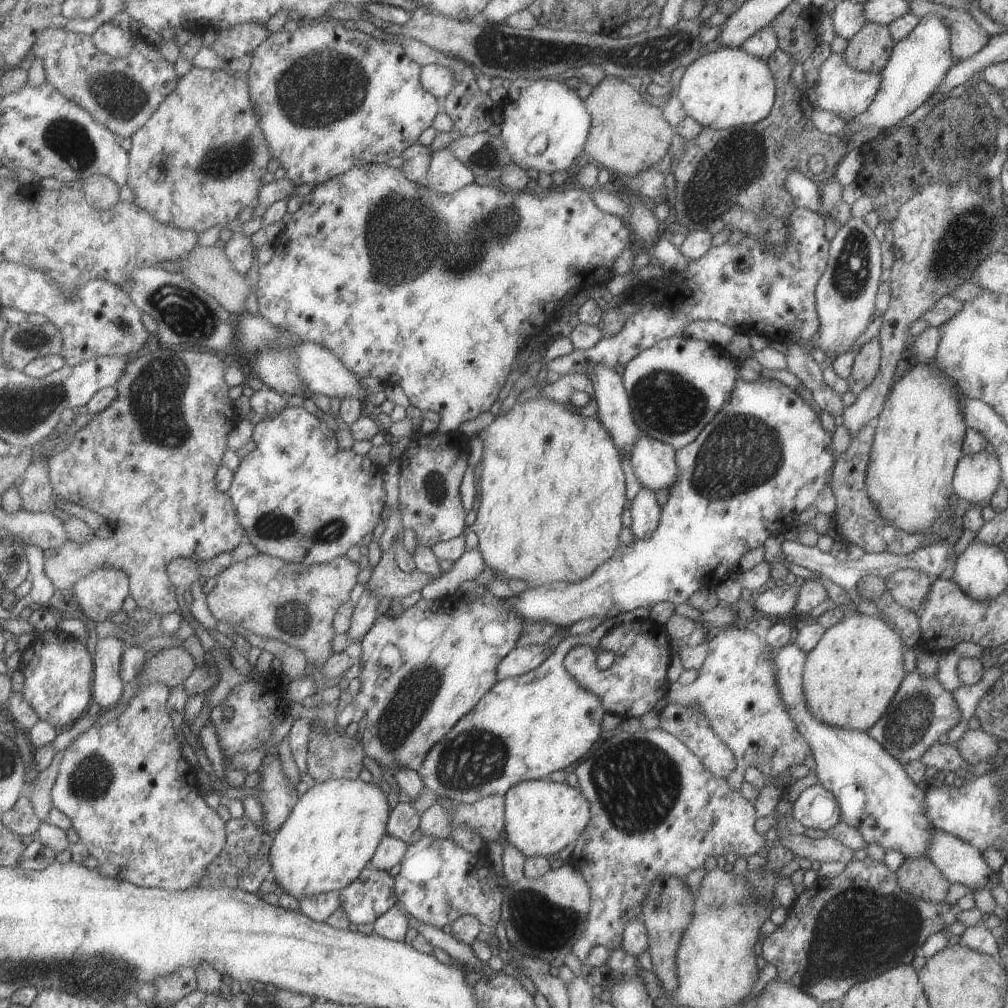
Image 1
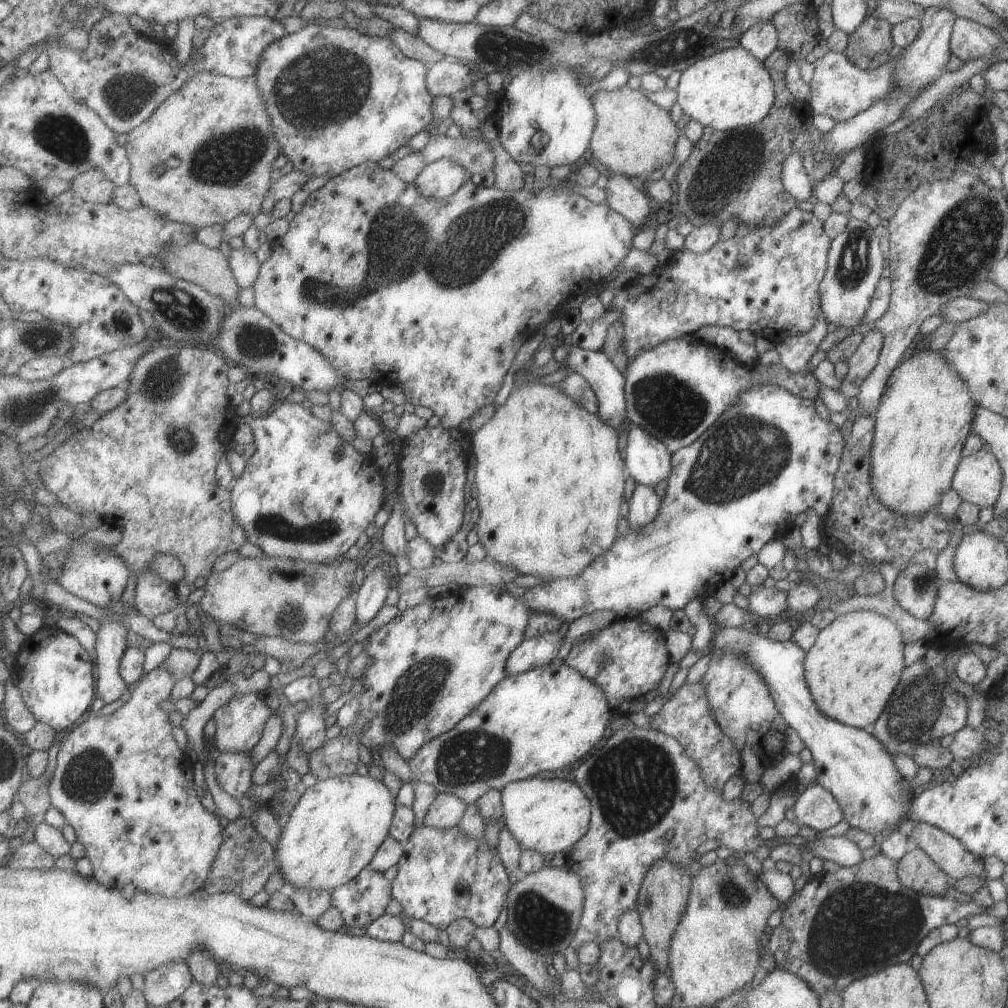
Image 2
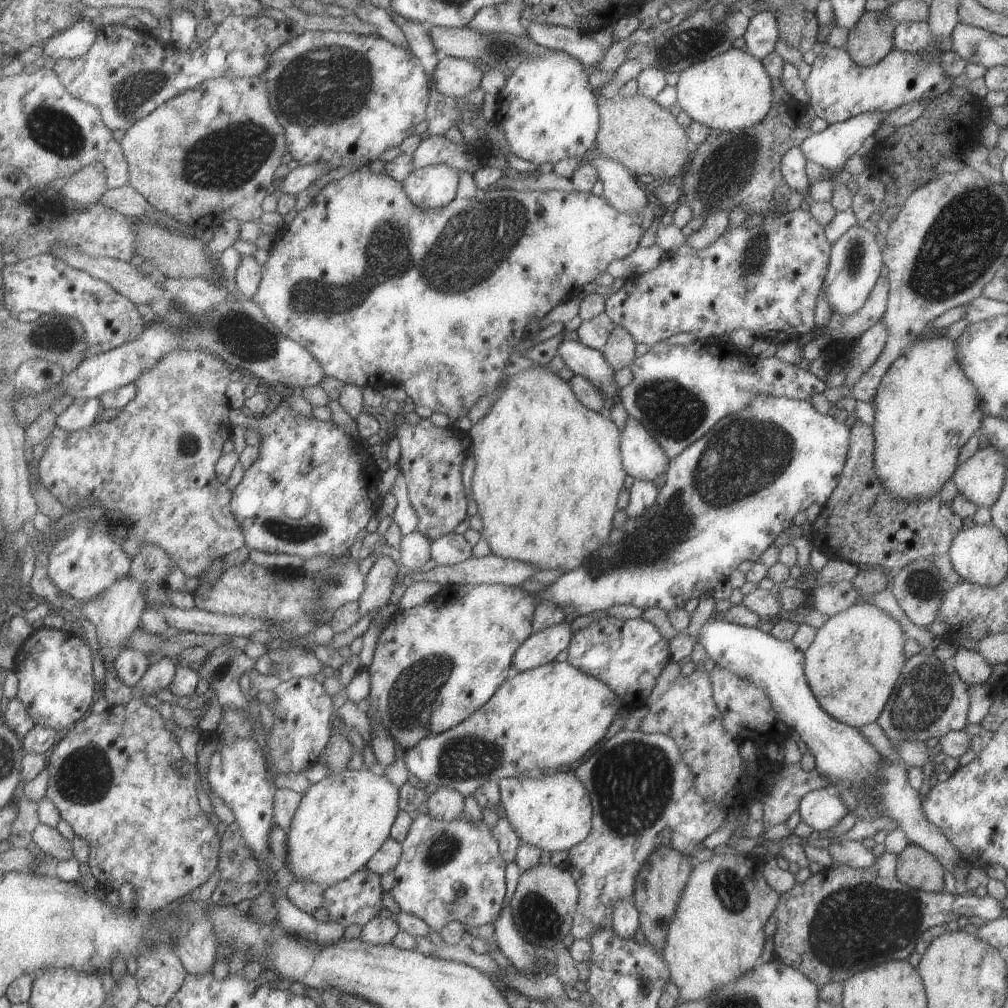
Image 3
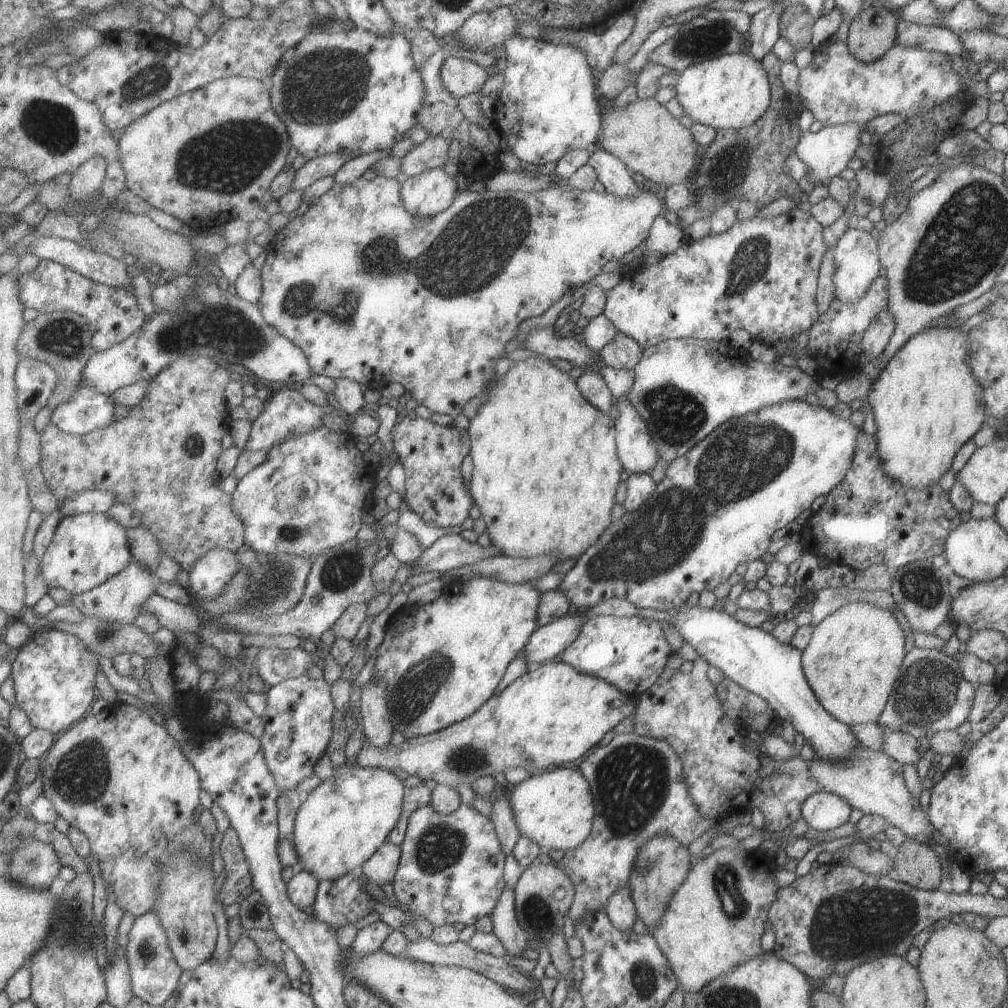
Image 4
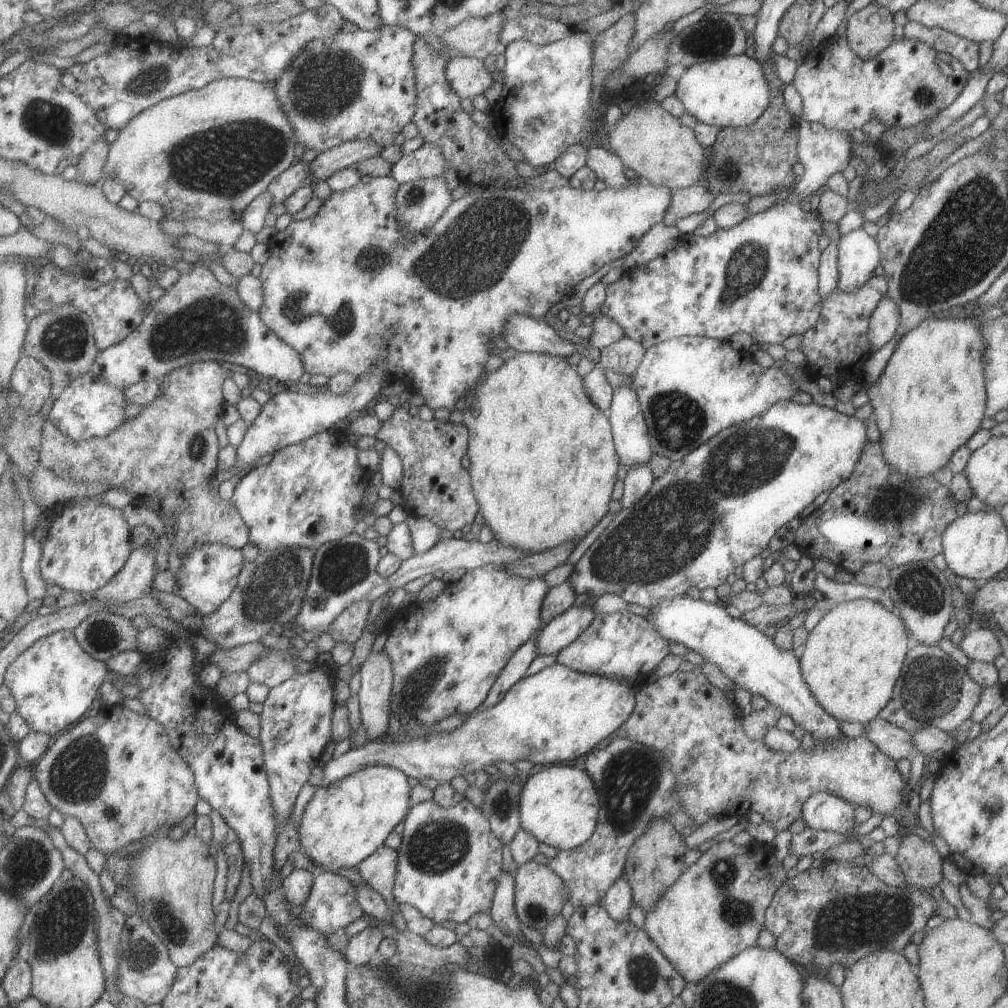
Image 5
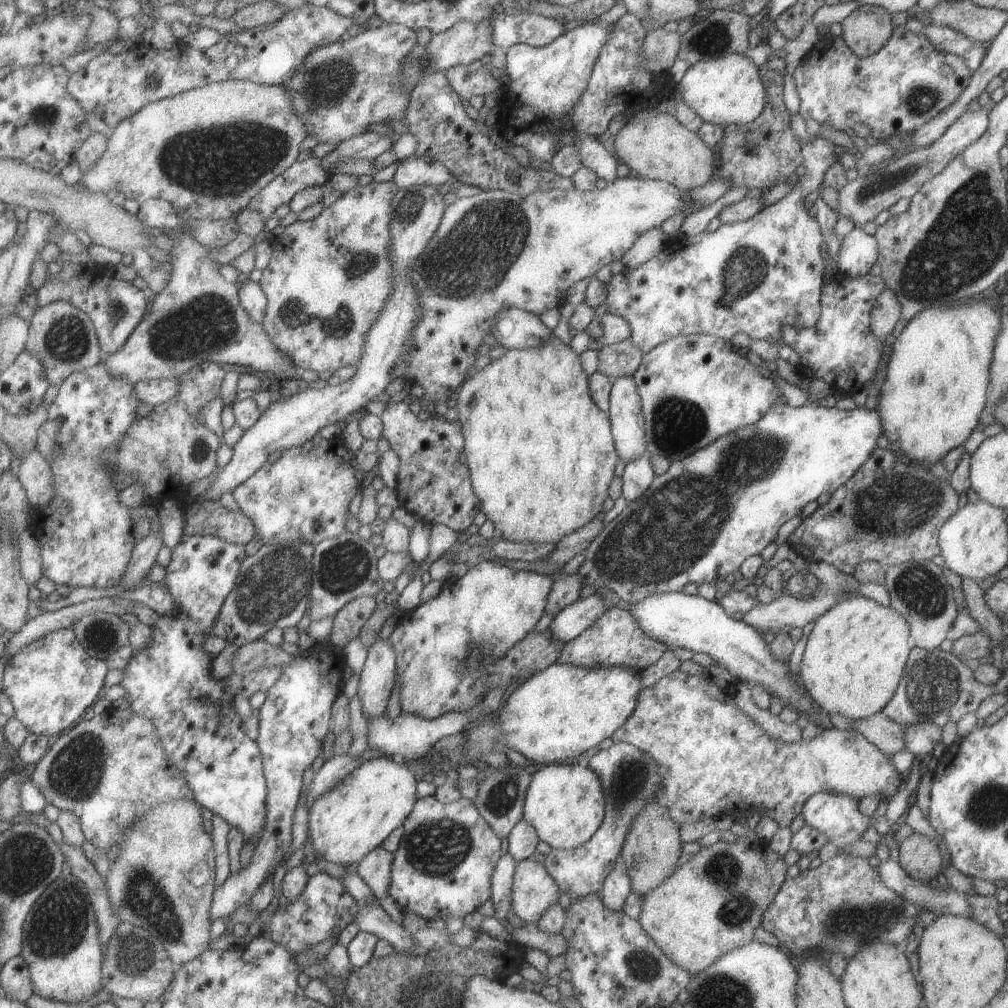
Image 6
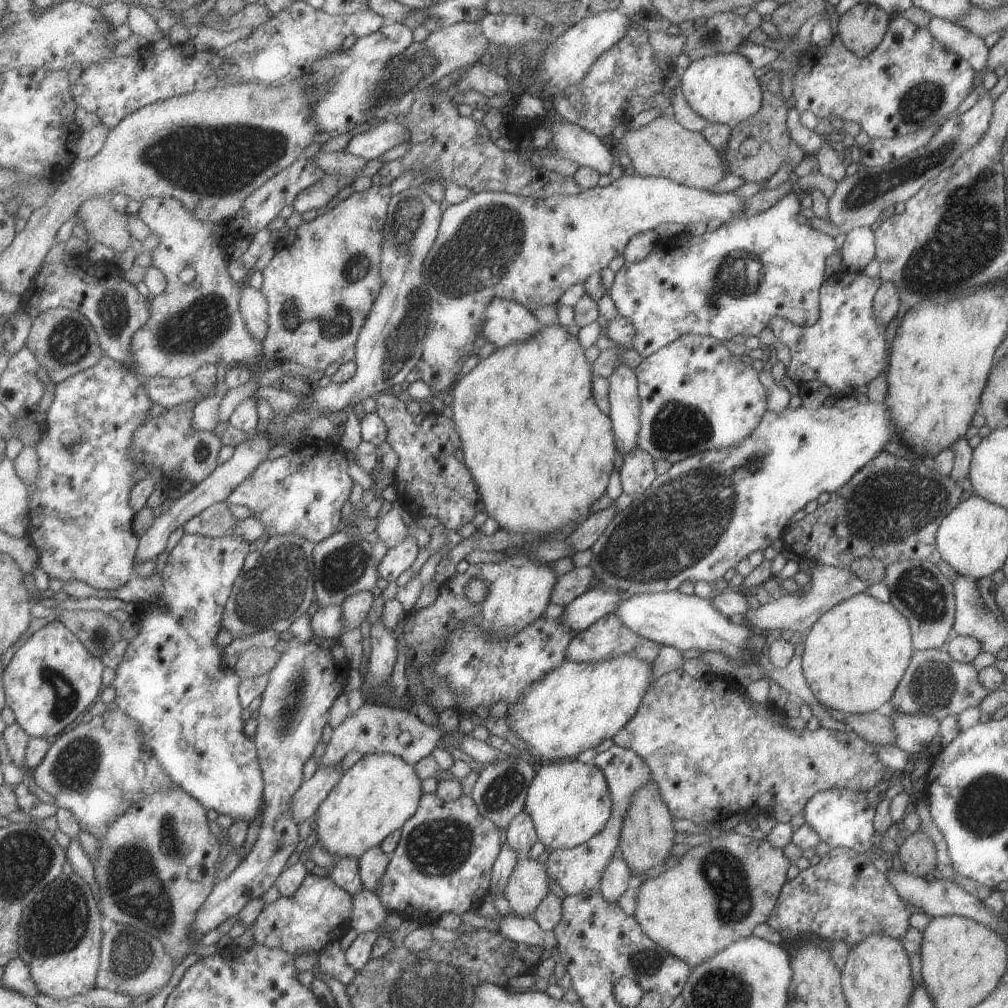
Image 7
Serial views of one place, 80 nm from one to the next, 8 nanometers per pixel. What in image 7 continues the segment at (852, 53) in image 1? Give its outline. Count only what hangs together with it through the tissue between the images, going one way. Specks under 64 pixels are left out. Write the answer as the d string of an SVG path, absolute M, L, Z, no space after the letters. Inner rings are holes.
M857 3L839 16L836 35L847 50L861 58L881 42L890 19L876 4Z

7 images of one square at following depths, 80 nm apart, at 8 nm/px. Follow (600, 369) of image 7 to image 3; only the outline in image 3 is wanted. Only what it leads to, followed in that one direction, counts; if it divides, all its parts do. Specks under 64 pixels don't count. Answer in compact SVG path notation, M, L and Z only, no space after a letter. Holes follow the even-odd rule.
M614 325L600 351L607 359L609 366L616 371L624 366L629 367L633 362L634 346L632 336L622 326Z

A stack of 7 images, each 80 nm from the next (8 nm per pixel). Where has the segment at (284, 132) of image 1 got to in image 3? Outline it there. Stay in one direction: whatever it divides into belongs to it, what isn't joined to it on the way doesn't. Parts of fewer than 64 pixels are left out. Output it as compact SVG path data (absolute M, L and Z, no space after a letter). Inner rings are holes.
M301 31L293 40L282 44L274 53L271 53L268 63L268 69L264 72L263 77L267 81L271 108L277 114L279 122L285 127L288 152L301 165L324 163L325 165L330 165L331 169L337 170L337 168L348 167L362 161L371 163L381 158L386 150L398 147L409 134L413 135L413 128L426 117L425 106L429 104L431 90L422 63L409 50L406 51L403 47L395 46L395 43L379 34L365 36L356 33L333 31Z

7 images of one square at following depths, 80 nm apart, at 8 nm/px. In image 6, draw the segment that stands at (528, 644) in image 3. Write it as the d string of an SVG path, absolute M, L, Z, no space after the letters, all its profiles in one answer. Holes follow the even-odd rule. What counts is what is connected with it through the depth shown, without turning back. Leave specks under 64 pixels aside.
M599 592L577 600L554 614L548 625L550 637L562 645L579 636L606 608L607 602Z

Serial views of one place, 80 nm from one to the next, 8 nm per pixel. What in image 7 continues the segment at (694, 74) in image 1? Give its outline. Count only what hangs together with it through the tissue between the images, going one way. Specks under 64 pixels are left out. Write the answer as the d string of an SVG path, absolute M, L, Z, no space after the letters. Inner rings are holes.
M739 53L709 55L691 61L680 76L682 94L690 108L709 123L733 124L752 117L761 106L758 73Z

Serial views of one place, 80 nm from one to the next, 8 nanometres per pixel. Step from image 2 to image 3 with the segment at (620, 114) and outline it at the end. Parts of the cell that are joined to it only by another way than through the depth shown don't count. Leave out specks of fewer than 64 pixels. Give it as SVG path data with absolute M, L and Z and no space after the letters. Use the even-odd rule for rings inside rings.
M638 92L630 96L616 95L613 98L599 95L596 105L599 128L593 139L593 146L597 155L623 165L634 178L649 174L656 182L678 182L685 168L683 164L688 163L691 158L693 147L684 128L675 121L676 116Z

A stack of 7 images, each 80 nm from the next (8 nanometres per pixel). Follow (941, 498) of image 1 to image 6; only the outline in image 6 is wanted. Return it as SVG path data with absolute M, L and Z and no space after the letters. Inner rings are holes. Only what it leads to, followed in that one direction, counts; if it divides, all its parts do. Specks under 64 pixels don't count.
M993 297L971 300L957 308L928 308L919 311L892 342L875 410L880 416L882 434L895 456L901 456L905 462L928 467L941 460L952 448L963 445L973 432L986 405L992 348L1000 329L1000 306L1000 302Z

